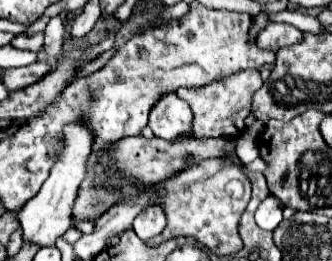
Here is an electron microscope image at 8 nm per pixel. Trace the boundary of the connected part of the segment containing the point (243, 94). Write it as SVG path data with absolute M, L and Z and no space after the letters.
M241 70L239 74L231 74L229 80L215 80L201 88L179 88L177 96L183 98L191 110L195 120L195 136L239 136L245 128L245 118L251 112L251 98L263 86L263 80L257 70Z

